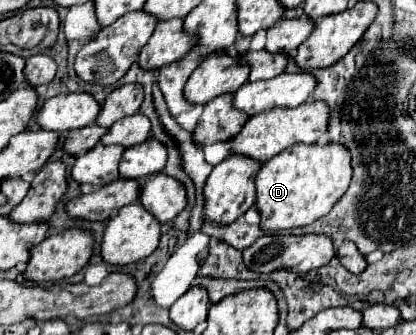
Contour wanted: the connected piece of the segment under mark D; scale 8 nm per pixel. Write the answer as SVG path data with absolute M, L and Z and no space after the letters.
M297 143L263 163L255 177L255 207L259 211L259 227L263 231L283 231L311 225L331 211L343 197L351 181L351 155L343 145Z

